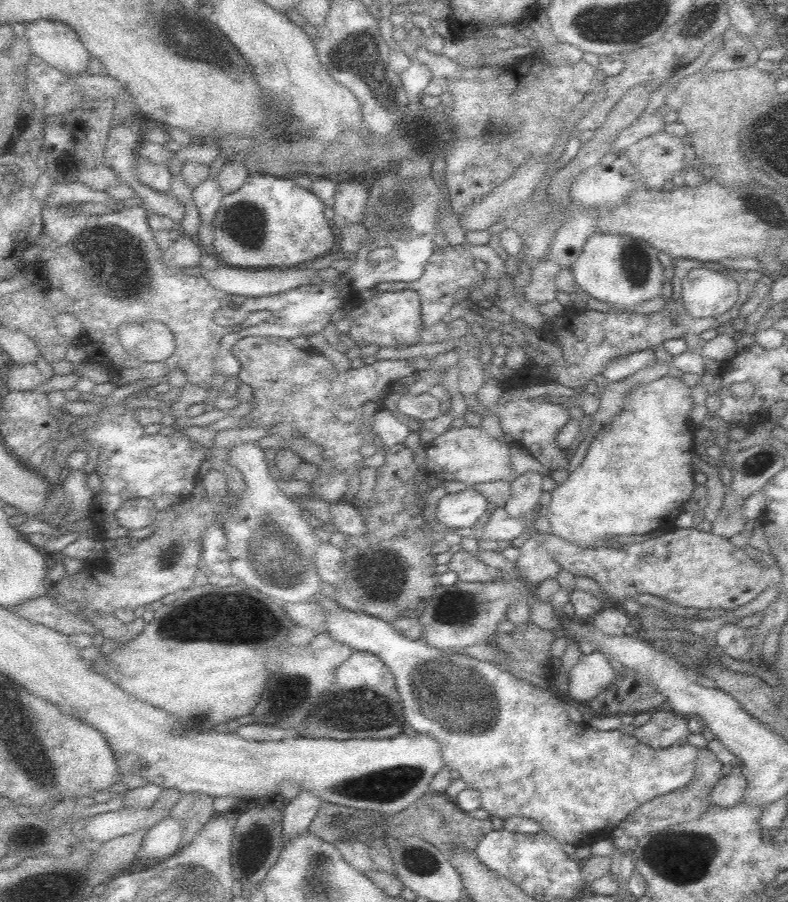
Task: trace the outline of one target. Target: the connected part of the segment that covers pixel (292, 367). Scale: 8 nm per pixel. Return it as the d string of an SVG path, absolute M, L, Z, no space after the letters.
M249 336L250 338L240 339L239 342L234 346L234 357L240 362L241 369L238 374L238 378L244 384L249 384L252 387L252 398L251 398L251 409L244 416L246 419L246 424L248 426L272 426L278 423L285 425L288 433L296 440L296 447L301 449L302 447L315 448L321 453L324 459L328 459L333 466L329 474L324 472L324 470L319 469L317 475L314 477L314 480L308 486L308 492L312 495L318 495L322 500L332 504L334 502L340 501L342 498L348 498L346 494L346 489L348 488L348 482L352 474L356 473L363 465L363 457L360 453L360 448L365 444L373 444L374 436L376 435L372 429L367 431L365 430L367 425L373 426L374 414L380 409L383 408L384 398L387 396L388 392L391 392L391 384L398 378L407 380L410 378L411 374L416 372L416 368L413 360L379 360L371 359L368 361L368 365L364 368L355 368L348 369L344 372L336 373L336 369L333 366L333 363L328 360L324 355L312 355L305 352L305 350L299 350L291 343L291 340L282 339L282 338L272 338L272 340L267 340L266 338L259 338L258 336Z

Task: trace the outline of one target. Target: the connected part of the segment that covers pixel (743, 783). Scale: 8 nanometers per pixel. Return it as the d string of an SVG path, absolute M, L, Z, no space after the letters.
M732 763L731 772L716 783L711 792L711 804L716 806L734 806L742 802L747 787L747 780L742 773L742 763Z

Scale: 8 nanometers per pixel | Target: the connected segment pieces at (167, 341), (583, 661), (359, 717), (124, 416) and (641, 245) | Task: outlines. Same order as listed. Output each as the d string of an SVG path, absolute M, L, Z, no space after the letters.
M124 320L118 333L125 353L140 362L166 362L175 350L175 336L162 321Z
M598 650L582 654L570 668L570 684L564 697L571 704L586 704L614 681L616 669L617 666Z
M355 651L337 669L336 680L331 688L316 698L312 708L306 714L306 722L298 728L298 736L304 738L334 738L334 740L346 740L346 738L390 738L398 736L402 732L404 724L404 707L398 689L396 679L390 673L386 663L382 662L371 652Z
M108 404L105 409L87 414L92 421L88 428L79 430L90 448L98 451L96 472L100 475L100 492L94 494L89 505L88 518L92 522L97 541L104 546L117 538L130 536L136 540L145 539L156 530L156 524L138 530L128 530L116 524L115 514L122 502L132 498L148 498L160 512L170 509L181 499L188 497L200 476L203 460L210 456L210 449L188 437L183 431L185 422L176 422L176 430L170 435L144 433L134 416L134 404Z
M596 232L594 236L590 236L583 247L582 255L570 270L574 274L578 290L600 302L633 312L637 304L662 294L665 269L658 260L658 253L660 252L648 242L634 240L622 234L612 236Z

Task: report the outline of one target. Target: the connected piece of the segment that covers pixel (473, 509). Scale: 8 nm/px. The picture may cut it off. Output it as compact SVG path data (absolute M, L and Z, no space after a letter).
M472 487L454 494L446 493L446 496L437 502L436 520L450 531L470 528L478 524L488 504L483 494Z

